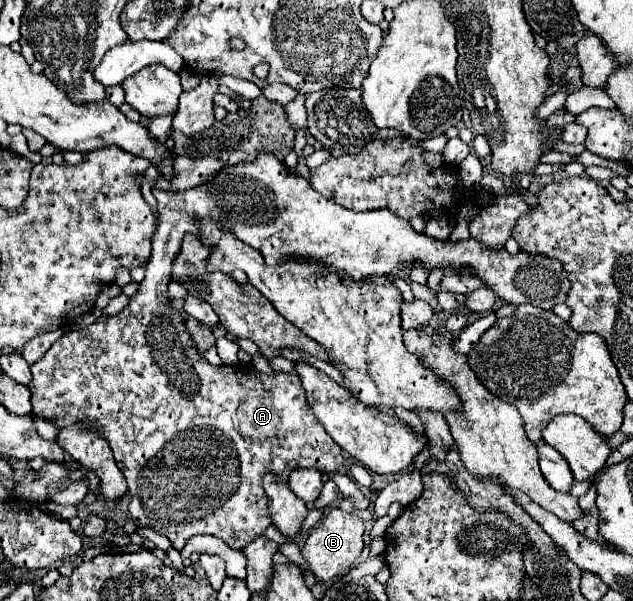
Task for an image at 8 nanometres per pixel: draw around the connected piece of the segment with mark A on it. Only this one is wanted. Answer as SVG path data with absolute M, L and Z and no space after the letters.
M259 156L255 158L255 162L249 162L249 164L237 164L237 166L227 166L227 170L221 170L219 176L215 176L211 182L207 182L207 186L199 186L199 190L185 190L185 192L165 192L165 190L157 190L153 188L153 196L157 200L157 214L159 214L159 224L157 224L157 232L153 236L153 252L151 252L151 258L145 266L145 280L139 284L139 292L131 298L129 306L115 314L115 316L101 316L95 324L83 328L83 330L77 330L77 332L67 332L63 334L53 346L51 350L39 360L35 362L35 366L31 366L31 374L33 374L33 380L29 384L29 390L31 390L31 404L33 404L33 414L39 416L39 418L45 418L45 420L51 420L53 424L57 424L59 428L65 428L69 424L85 424L87 428L99 432L107 442L109 442L109 448L115 456L115 462L119 466L119 470L123 472L125 480L127 480L127 486L129 486L129 496L131 496L131 502L129 502L129 514L145 528L151 528L155 530L157 534L163 534L169 538L169 542L173 544L173 548L181 550L187 540L195 534L211 534L211 536L217 536L221 538L227 546L235 548L235 550L243 550L249 542L253 542L257 536L261 536L267 526L271 524L271 518L269 518L269 510L267 510L267 498L265 498L265 490L263 490L263 480L261 476L267 474L267 472L283 472L287 468L291 470L297 470L297 468L315 468L323 474L335 474L341 466L343 466L343 452L341 452L341 446L329 438L329 434L323 430L323 426L319 424L319 420L315 418L315 414L311 412L309 408L309 402L305 398L305 390L301 386L301 380L295 376L295 374L285 374L285 372L273 372L273 374L263 374L259 370L255 370L255 366L251 362L237 362L233 366L211 366L195 348L193 344L193 338L191 334L187 332L185 328L185 320L179 312L175 312L171 308L171 302L167 298L167 284L171 282L171 264L175 260L175 256L179 254L181 250L181 242L183 242L183 236L185 234L199 234L197 226L193 226L193 218L195 216L215 216L217 222L225 228L225 230L231 230L231 234L235 234L239 240L243 242L249 242L249 246L257 248L263 252L265 260L269 266L275 266L279 262L285 262L285 260L301 260L301 262L317 262L319 266L331 266L333 270L343 270L347 272L353 280L361 280L361 282L367 282L369 278L379 278L379 276L387 276L391 278L395 274L395 270L403 268L403 266L421 266L425 272L433 272L437 268L451 268L455 274L461 272L461 268L471 268L469 272L473 276L477 276L487 288L491 288L501 300L509 302L509 304L533 304L537 308L545 308L545 310L551 310L555 304L561 304L567 300L567 294L569 294L569 288L571 288L571 282L563 270L563 264L559 260L551 260L547 256L541 256L541 254L527 254L523 250L519 250L517 254L509 254L505 248L489 248L485 246L483 242L475 240L475 238L467 238L467 240L457 240L457 242L451 242L451 240L437 240L437 238L431 238L423 232L415 232L411 228L411 224L399 216L395 216L393 212L389 210L373 210L373 212L353 212L353 210L347 210L327 198L323 198L319 192L315 192L311 188L311 184L301 178L301 176L291 176L285 168L285 164L281 164L275 156Z

